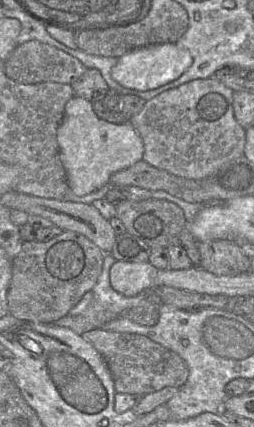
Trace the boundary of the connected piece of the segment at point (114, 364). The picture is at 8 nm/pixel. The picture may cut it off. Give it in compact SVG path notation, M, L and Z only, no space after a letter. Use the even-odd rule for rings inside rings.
M101 328L90 330L82 336L104 357L117 393L146 395L165 387L180 388L188 379L189 370L183 359L146 336L112 332Z

